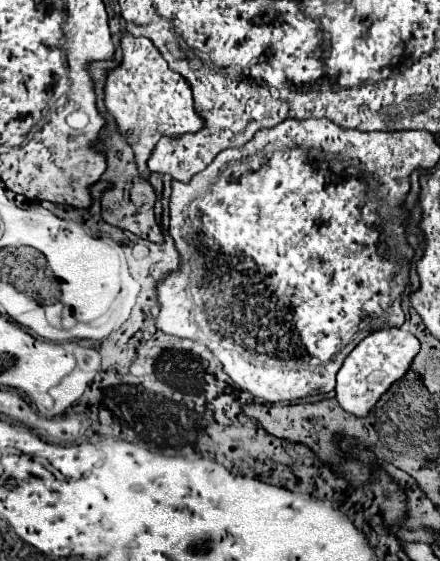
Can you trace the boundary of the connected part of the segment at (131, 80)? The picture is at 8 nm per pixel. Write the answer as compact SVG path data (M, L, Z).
M121 21L121 27L123 27L123 39L121 39L123 63L117 69L109 71L107 87L105 87L105 101L107 101L107 109L117 119L119 131L131 131L131 135L127 139L135 151L139 171L147 171L147 155L151 155L151 147L155 147L155 143L161 139L161 135L195 133L203 127L203 119L197 115L197 111L193 107L189 83L179 73L169 69L167 61L159 55L159 51L155 49L155 45L149 39L135 39L133 35L129 35L125 29L125 21Z

